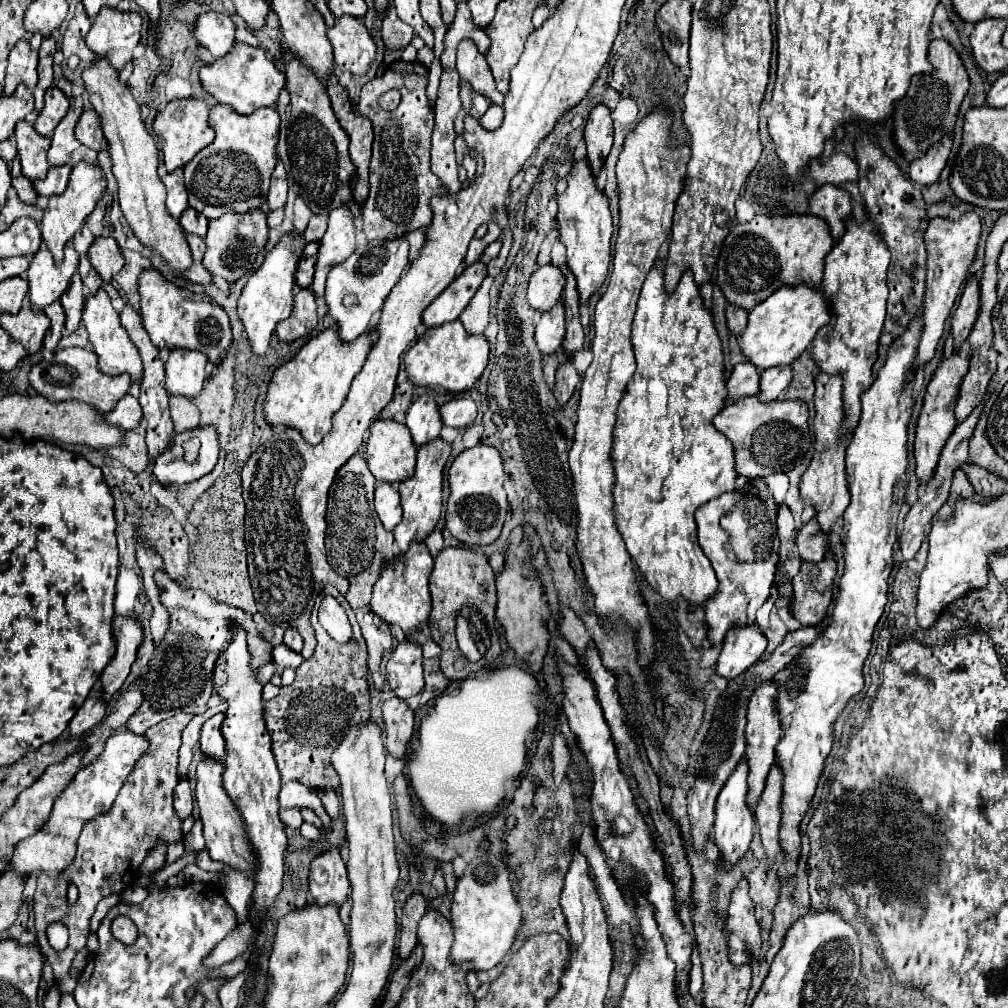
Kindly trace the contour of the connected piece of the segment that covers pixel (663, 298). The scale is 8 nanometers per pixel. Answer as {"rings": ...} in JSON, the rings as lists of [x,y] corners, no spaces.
{"rings":[[[658,260],[656,268],[646,278],[632,322],[630,340],[636,356],[636,372],[618,402],[618,422],[614,424],[614,444],[610,454],[616,474],[612,500],[616,528],[646,582],[666,602],[672,604],[678,602],[678,598],[684,598],[690,608],[698,608],[714,596],[718,580],[710,560],[698,546],[694,512],[708,500],[736,490],[732,444],[726,436],[712,428],[712,416],[724,408],[726,400],[724,354],[714,328],[712,312],[704,308],[692,274],[686,272],[680,278],[676,292],[666,294],[662,266],[664,262]]]}

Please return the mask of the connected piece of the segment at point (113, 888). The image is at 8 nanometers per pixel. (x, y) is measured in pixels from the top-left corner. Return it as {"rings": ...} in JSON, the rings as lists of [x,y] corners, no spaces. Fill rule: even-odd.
{"rings":[[[180,712],[144,732],[144,738],[148,740],[148,750],[134,764],[112,808],[84,826],[78,838],[78,854],[74,858],[74,864],[66,868],[66,876],[58,876],[58,880],[50,880],[48,876],[38,876],[38,886],[34,894],[36,936],[38,936],[38,946],[42,954],[54,968],[54,980],[60,994],[72,994],[76,988],[76,980],[70,976],[68,970],[70,970],[72,958],[86,946],[86,938],[90,932],[88,926],[96,910],[96,904],[102,898],[110,894],[120,894],[126,886],[130,886],[138,874],[140,864],[148,856],[148,852],[154,850],[160,842],[172,844],[172,842],[182,840],[182,834],[180,834],[182,822],[178,820],[178,816],[174,816],[172,796],[178,784],[176,766],[178,766],[180,734],[190,720],[192,716],[186,716]],[[68,884],[74,884],[80,892],[74,904],[66,902]],[[56,920],[62,920],[70,930],[68,948],[62,952],[56,952],[48,944],[48,936],[46,936],[46,926]]]}

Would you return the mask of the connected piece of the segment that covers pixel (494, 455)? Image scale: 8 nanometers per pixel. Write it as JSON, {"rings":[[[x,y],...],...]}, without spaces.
{"rings":[[[484,444],[460,452],[448,468],[448,484],[450,498],[446,506],[446,528],[450,534],[468,546],[492,544],[500,536],[508,512],[500,452],[494,446]]]}

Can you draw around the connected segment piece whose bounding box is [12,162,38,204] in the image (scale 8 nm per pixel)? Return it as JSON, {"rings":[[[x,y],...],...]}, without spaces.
{"rings":[[[16,162],[12,166],[12,184],[14,184],[14,188],[16,188],[16,192],[18,192],[18,196],[20,196],[22,202],[26,202],[26,204],[36,202],[38,194],[32,188],[32,180],[28,180],[26,176],[20,174],[20,168],[16,166]]]}

